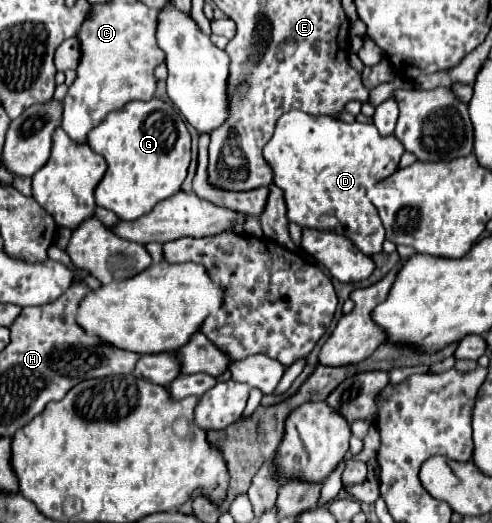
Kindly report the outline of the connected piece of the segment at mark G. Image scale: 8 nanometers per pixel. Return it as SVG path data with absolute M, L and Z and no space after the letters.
M151 98L147 102L131 100L129 104L125 104L125 108L111 112L103 120L103 124L99 124L95 130L89 132L87 144L91 146L93 152L101 154L107 160L107 172L95 188L97 206L115 212L121 220L137 220L139 216L145 216L147 212L151 212L153 206L159 204L161 200L177 194L181 190L181 184L187 176L189 162L191 162L189 130L179 110L173 104L163 102L159 98Z

